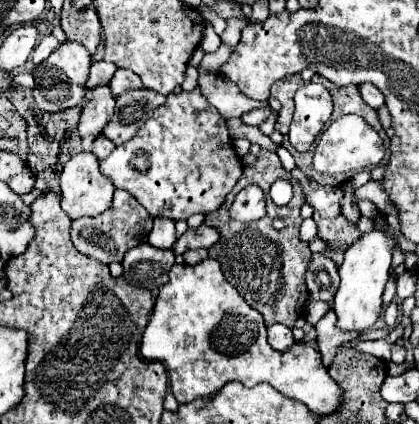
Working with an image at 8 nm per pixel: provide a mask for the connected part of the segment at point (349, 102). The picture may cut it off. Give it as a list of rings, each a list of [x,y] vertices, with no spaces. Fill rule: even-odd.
[[[315,75],[311,81],[321,83],[330,90],[332,100],[334,100],[334,112],[332,112],[332,116],[334,116],[334,118],[340,118],[340,116],[346,116],[346,114],[358,114],[358,116],[362,116],[362,118],[364,118],[364,120],[366,120],[366,122],[368,122],[368,124],[370,124],[370,126],[372,126],[372,128],[382,136],[386,150],[385,156],[380,162],[380,165],[384,166],[388,164],[391,156],[389,149],[390,138],[387,136],[386,132],[384,132],[384,128],[380,126],[376,110],[374,110],[374,108],[370,108],[370,106],[362,100],[362,96],[360,96],[358,88],[356,88],[356,86],[336,88],[334,84],[330,84],[329,80],[319,75]]]

